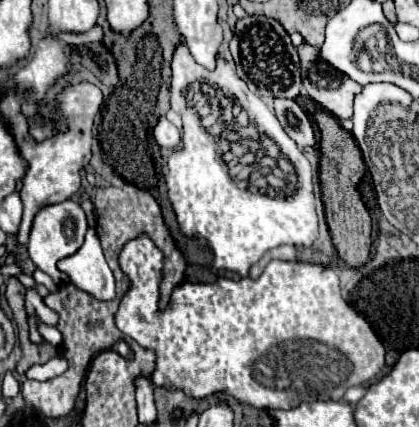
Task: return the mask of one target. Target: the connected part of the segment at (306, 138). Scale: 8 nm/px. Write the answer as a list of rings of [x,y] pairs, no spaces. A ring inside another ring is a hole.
[[[278,97],[278,99],[274,99],[274,109],[276,109],[276,117],[278,117],[282,129],[288,133],[290,139],[296,141],[296,145],[300,149],[316,145],[310,119],[306,117],[306,113],[300,109],[300,105],[296,101]]]

